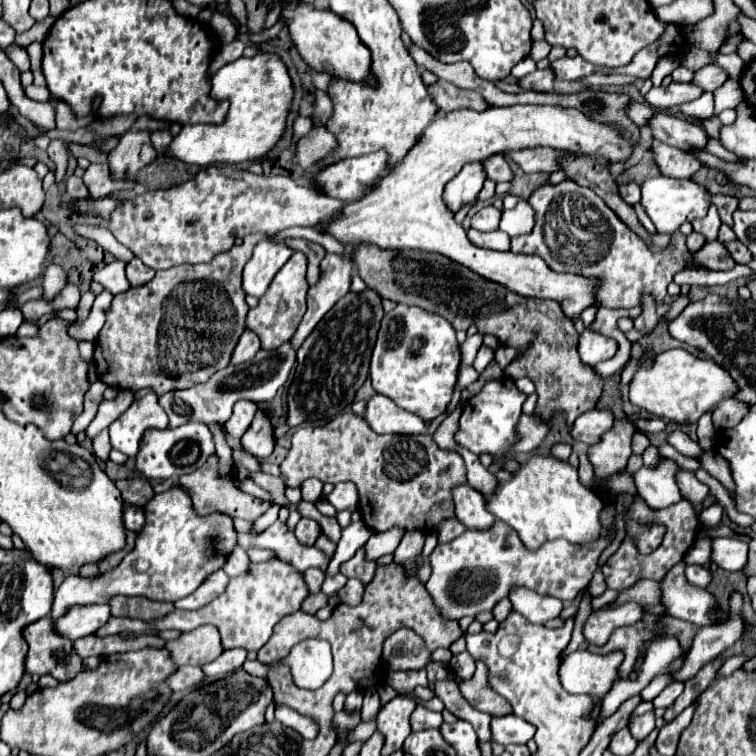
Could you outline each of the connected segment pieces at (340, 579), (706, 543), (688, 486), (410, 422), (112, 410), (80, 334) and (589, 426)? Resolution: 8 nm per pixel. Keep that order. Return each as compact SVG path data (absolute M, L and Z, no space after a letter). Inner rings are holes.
M340 572L335 576L326 576L322 586L321 592L326 594L327 596L337 592L347 583L347 577L345 577Z
M699 536L699 538L693 542L693 546L689 548L689 552L687 552L687 556L685 556L683 560L685 560L685 564L687 564L687 566L692 564L703 565L710 562L710 556L711 538Z
M677 470L677 486L681 488L683 498L693 502L695 506L701 506L701 502L707 498L707 486L701 484L691 470Z
M375 394L369 398L363 414L365 422L375 434L423 434L427 424L403 408L397 408L387 396Z
M121 390L113 400L103 400L103 402L99 404L99 410L97 410L95 420L87 426L85 434L87 434L89 438L97 436L97 434L99 434L101 430L105 430L115 418L119 418L119 416L125 412L125 408L127 408L133 400L135 400L135 398L133 398L133 394L131 394L129 390Z
M103 290L97 298L95 304L85 320L75 320L73 324L67 326L67 334L77 340L77 342L93 342L97 338L97 332L103 328L105 322L105 308L109 308L113 300L113 294Z
M593 408L575 420L571 436L585 444L597 444L601 436L613 428L613 412L607 408Z

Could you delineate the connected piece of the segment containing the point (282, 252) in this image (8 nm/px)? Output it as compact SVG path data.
M261 240L255 250L253 258L247 262L243 270L243 288L247 294L261 298L273 276L281 270L281 266L291 258L293 250L285 246L283 242L273 242L273 240Z

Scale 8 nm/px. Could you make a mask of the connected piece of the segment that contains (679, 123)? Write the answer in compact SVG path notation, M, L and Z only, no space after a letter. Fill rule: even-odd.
M659 112L655 118L651 118L649 128L655 140L685 152L701 152L709 140L707 132L701 126L665 112Z

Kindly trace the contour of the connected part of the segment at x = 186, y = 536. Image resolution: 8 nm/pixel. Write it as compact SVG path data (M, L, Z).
M179 486L169 492L155 494L153 500L143 508L145 526L137 534L135 548L121 560L121 564L105 574L95 578L83 578L71 574L57 588L51 608L51 618L57 620L65 616L71 606L87 606L87 604L107 604L111 598L123 596L149 596L153 600L181 600L189 596L207 574L215 572L225 564L225 556L229 548L235 548L237 532L233 530L233 522L225 514L209 514L197 516L191 506L189 494Z

